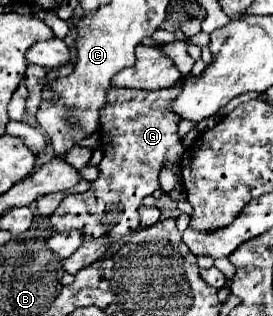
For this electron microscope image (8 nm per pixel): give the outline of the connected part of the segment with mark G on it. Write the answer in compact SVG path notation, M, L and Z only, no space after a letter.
M181 76L175 86L163 90L129 90L129 88L107 90L109 98L107 98L107 106L101 110L101 128L99 128L99 140L103 150L103 160L99 164L99 178L91 184L89 192L63 198L63 202L57 206L57 210L51 216L51 226L57 232L81 230L85 240L89 240L91 236L97 238L101 234L111 234L113 242L117 242L125 234L139 228L137 208L141 206L141 200L159 188L159 172L165 166L165 162L179 162L181 154L185 152L177 130L179 118L177 114L173 114L173 110L169 110L169 102L177 98L177 90L181 90L183 80L185 76Z

